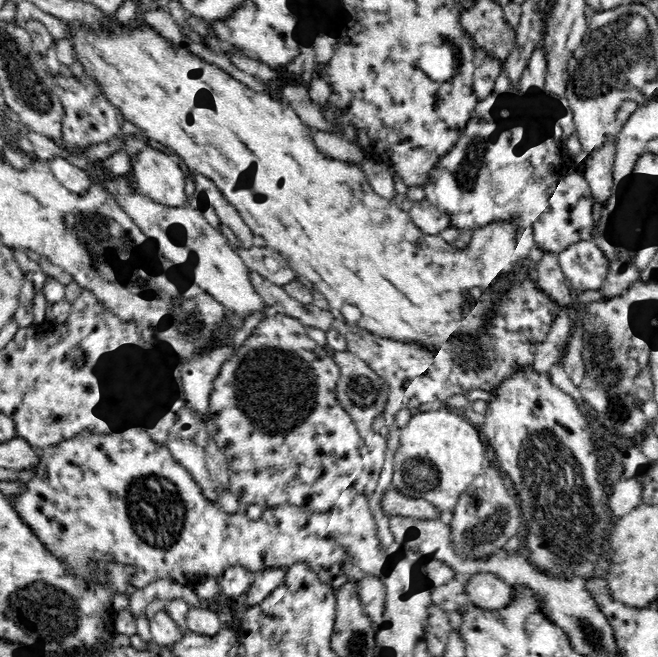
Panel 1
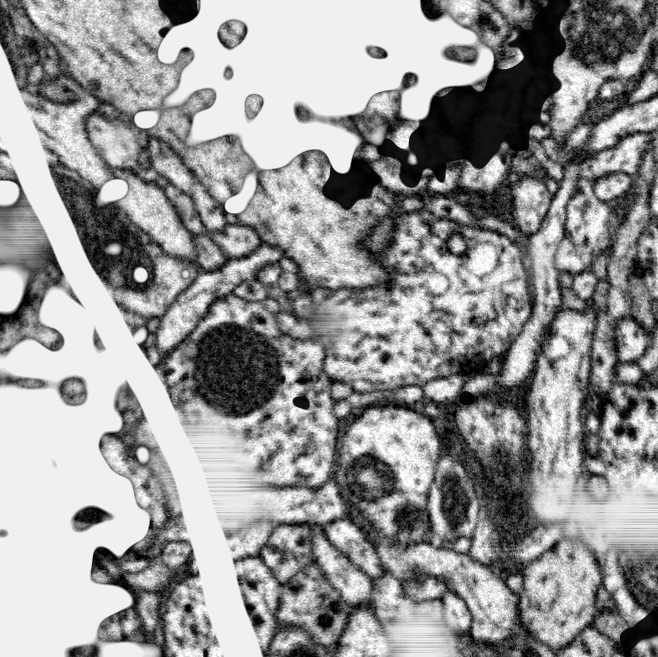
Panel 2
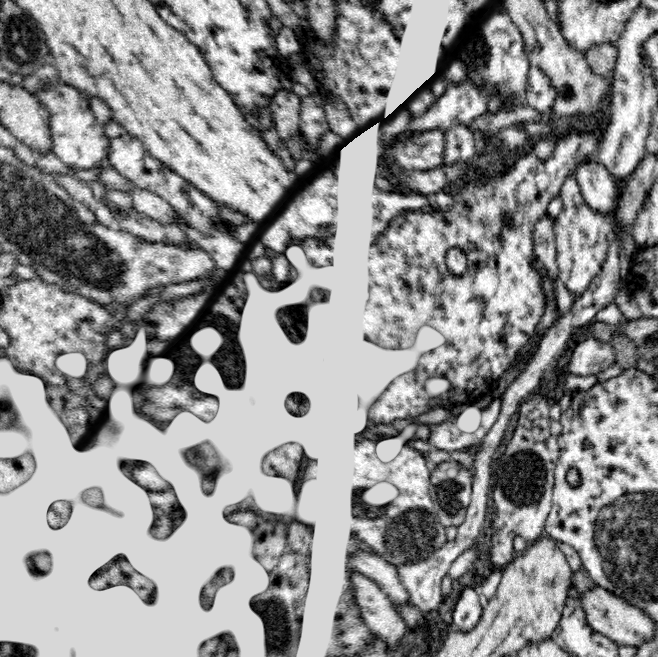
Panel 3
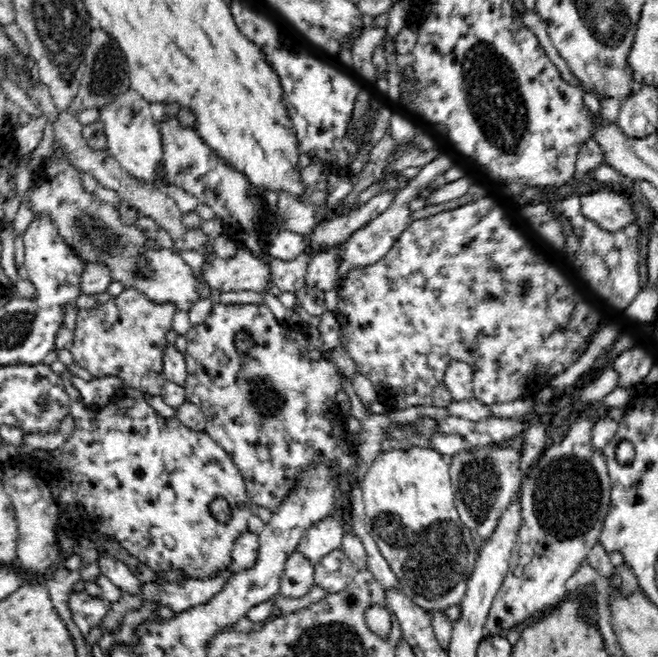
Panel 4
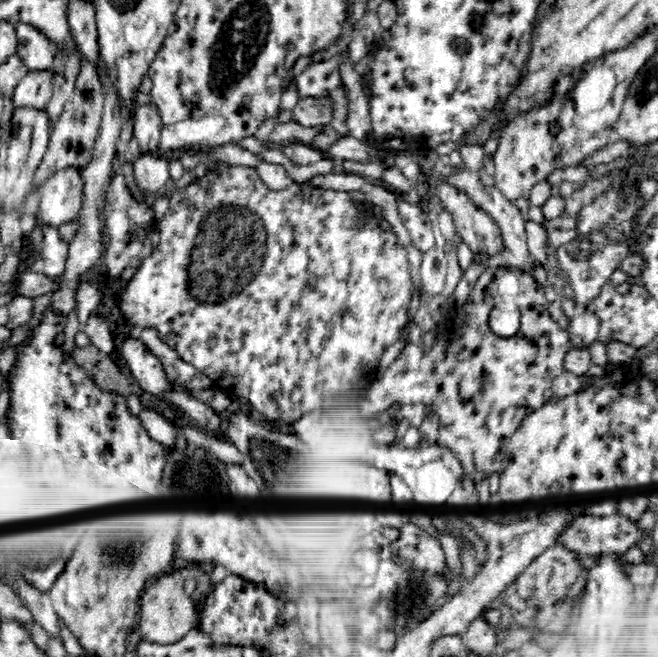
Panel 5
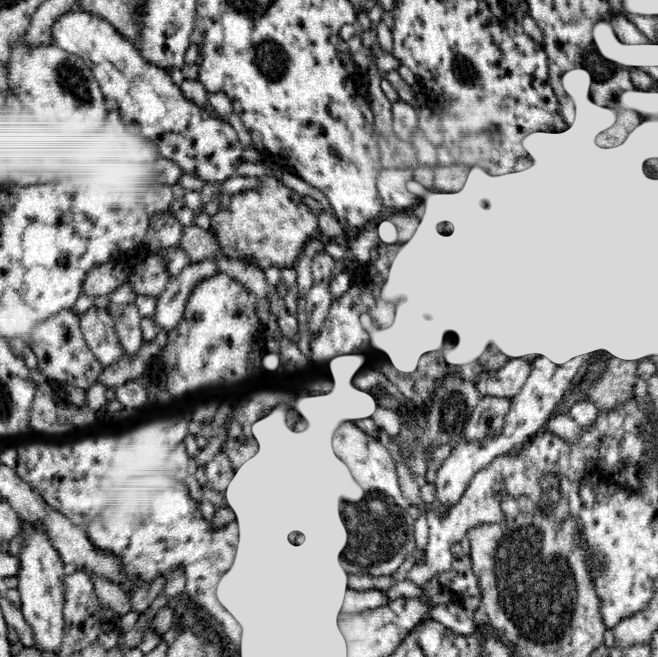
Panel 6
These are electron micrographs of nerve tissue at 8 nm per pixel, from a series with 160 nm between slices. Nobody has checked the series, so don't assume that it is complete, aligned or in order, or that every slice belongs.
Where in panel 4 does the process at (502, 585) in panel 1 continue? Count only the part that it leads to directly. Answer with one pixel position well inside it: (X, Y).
(492, 654)

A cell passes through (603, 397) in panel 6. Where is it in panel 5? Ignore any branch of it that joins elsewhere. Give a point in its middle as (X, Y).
(106, 376)

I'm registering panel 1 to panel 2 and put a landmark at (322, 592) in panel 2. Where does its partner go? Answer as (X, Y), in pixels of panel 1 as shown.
(362, 588)

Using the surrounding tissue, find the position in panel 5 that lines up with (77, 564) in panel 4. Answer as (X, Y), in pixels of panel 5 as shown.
(652, 511)

